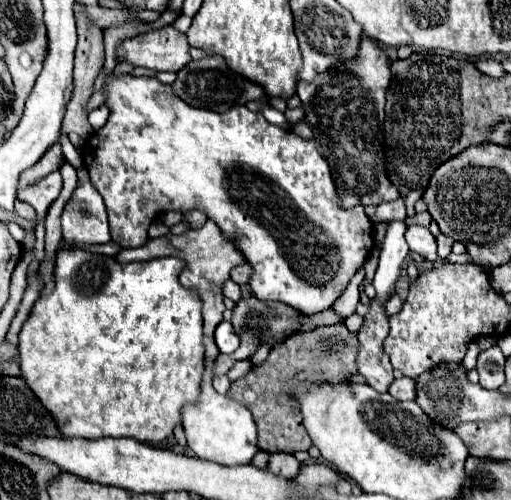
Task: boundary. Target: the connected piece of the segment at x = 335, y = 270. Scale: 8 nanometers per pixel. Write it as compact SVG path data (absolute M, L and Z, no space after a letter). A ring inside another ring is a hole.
M109 72L103 84L103 92L105 92L105 106L109 108L109 118L107 124L103 128L99 128L93 136L95 142L87 142L83 148L83 164L91 176L91 184L97 188L97 192L103 196L105 206L107 206L107 214L109 214L109 228L111 228L111 236L113 242L121 244L123 248L139 248L148 240L148 228L151 222L161 212L165 211L182 211L201 210L205 212L211 220L217 222L217 226L221 228L223 234L235 238L235 242L239 244L239 250L243 250L247 262L253 266L253 274L251 274L251 290L257 298L261 300L277 300L283 304L289 304L293 308L299 308L303 314L317 314L323 312L327 308L333 306L333 302L343 294L343 290L347 288L351 276L355 274L355 270L365 262L365 258L369 256L371 248L373 248L373 224L369 222L363 206L353 206L349 210L339 208L337 204L337 196L335 196L335 184L329 172L329 164L327 160L317 152L315 140L303 140L301 136L297 136L295 132L287 130L287 128L279 128L269 124L263 114L259 112L251 112L245 106L239 108L231 108L223 114L219 112L211 112L211 110L201 110L201 108L193 108L189 104L185 104L183 100L179 100L173 92L169 84L159 82L157 78L133 78L131 74L113 74ZM295 260L307 260L307 270L295 262Z

